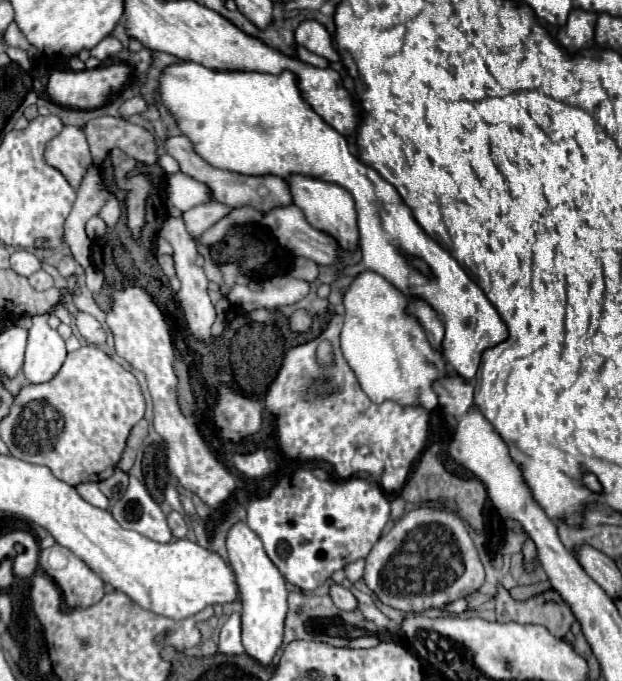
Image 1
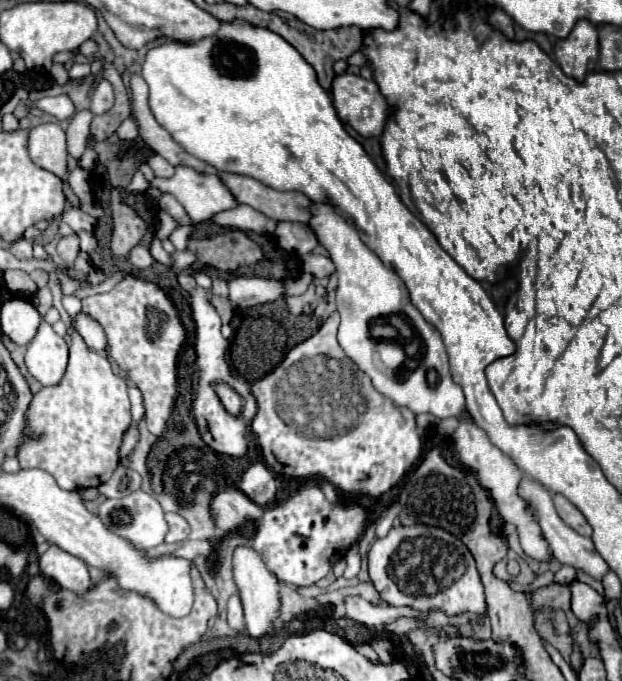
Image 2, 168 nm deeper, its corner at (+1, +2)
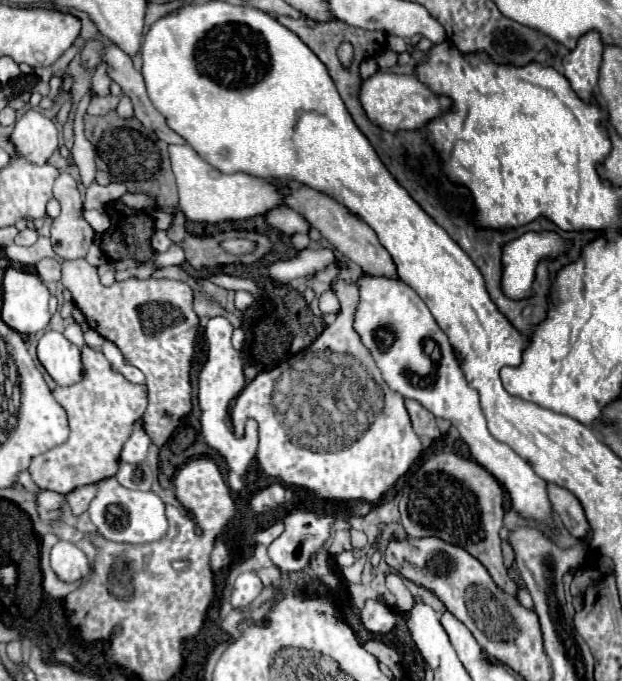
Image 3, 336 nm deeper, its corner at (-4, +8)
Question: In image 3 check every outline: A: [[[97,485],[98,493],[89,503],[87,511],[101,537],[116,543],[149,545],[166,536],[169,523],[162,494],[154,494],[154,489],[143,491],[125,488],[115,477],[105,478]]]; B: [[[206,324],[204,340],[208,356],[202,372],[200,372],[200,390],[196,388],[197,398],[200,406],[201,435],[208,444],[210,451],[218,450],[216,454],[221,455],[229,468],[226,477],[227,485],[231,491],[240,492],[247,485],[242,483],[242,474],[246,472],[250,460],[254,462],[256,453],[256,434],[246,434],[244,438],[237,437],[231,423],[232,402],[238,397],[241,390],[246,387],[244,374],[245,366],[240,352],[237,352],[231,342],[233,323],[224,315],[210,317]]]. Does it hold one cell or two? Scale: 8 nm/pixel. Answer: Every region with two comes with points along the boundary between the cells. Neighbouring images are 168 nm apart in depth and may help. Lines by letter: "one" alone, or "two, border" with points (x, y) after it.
A: one
B: one

